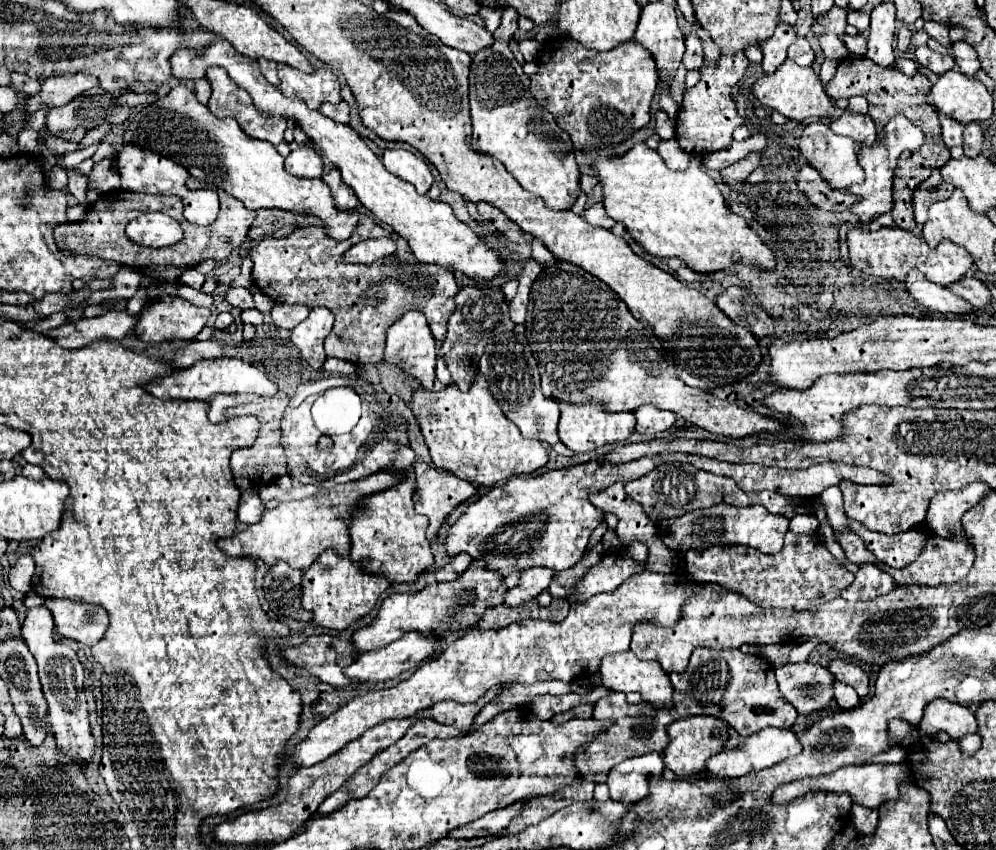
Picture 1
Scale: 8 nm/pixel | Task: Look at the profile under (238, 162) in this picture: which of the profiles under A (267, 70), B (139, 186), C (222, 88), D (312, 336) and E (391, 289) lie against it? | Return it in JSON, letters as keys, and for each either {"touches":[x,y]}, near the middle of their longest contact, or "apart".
{"A":"apart","B":{"touches":[160,154]},"C":{"touches":[239,126]},"D":"apart","E":{"touches":[340,240]}}

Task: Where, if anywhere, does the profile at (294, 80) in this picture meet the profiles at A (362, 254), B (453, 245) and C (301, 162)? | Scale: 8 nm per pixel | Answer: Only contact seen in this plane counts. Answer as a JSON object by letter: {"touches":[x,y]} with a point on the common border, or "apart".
{"A":"apart","B":{"touches":[299,98]},"C":"apart"}

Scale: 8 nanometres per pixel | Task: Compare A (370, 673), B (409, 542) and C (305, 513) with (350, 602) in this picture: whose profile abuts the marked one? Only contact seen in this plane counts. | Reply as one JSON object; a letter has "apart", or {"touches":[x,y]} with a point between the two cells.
{"A":"apart","B":{"touches":[368,572]},"C":{"touches":[326,550]}}

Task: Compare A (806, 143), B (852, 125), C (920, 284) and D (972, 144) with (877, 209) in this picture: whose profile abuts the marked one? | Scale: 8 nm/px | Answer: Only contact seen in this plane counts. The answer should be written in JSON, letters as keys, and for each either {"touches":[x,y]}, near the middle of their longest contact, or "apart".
{"A":{"touches":[861,168]},"B":{"touches":[869,144]},"C":"apart","D":"apart"}

